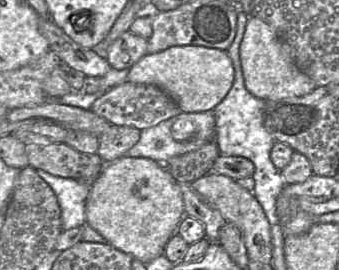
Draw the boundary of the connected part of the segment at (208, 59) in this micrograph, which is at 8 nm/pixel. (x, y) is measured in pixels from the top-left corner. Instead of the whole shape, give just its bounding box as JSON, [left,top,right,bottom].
[127,45,234,112]

